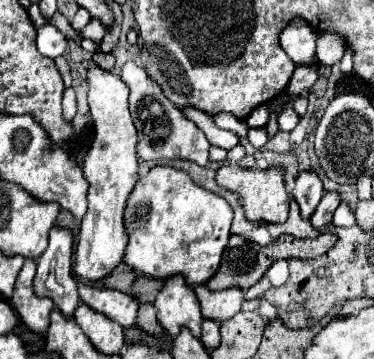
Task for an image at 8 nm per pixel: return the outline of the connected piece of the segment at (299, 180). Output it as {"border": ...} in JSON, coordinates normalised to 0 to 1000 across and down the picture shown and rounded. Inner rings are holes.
{"border":[[[840,471],[807,476],[791,493],[791,515],[786,515],[786,554],[802,571],[802,593],[813,610],[829,610],[829,599],[845,588],[861,543],[866,543],[866,515],[861,499],[850,493],[850,482]]]}

